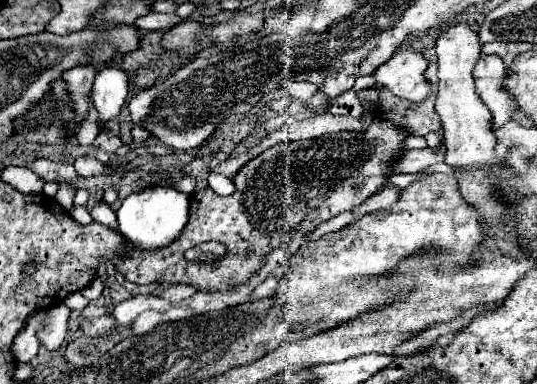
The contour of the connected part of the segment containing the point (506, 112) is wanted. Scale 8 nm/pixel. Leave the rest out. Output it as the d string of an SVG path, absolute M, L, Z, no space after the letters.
M481 54L481 58L475 64L473 76L477 84L477 94L491 108L495 124L493 130L497 130L505 122L509 122L511 114L517 110L513 98L501 88L501 82L507 76L507 68L501 58L495 58L495 54Z

